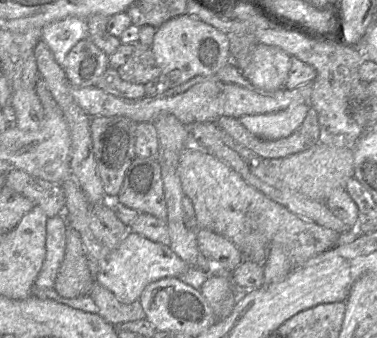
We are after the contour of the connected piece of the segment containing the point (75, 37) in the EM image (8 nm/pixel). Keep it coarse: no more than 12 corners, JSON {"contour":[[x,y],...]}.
{"contour":[[71,16],[44,26],[40,40],[62,66],[89,37],[86,19]]}

